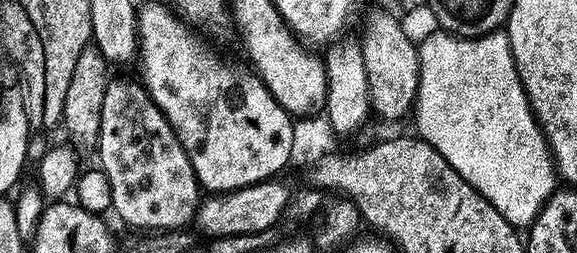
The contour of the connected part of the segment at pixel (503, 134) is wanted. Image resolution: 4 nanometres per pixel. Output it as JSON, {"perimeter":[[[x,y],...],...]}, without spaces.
{"perimeter":[[[444,31],[436,32],[419,45],[421,78],[415,106],[416,136],[439,151],[443,159],[503,215],[507,223],[518,231],[528,230],[536,223],[545,204],[558,192],[559,174],[553,154],[549,152],[549,141],[533,114],[529,96],[521,82],[509,34],[498,31],[487,37],[466,39]]]}

